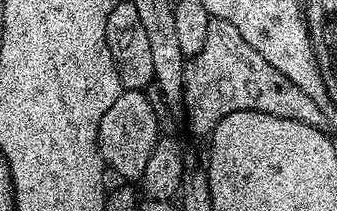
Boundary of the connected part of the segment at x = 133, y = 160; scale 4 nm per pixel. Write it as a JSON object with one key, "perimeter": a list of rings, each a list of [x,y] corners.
{"perimeter":[[[140,89],[122,91],[119,99],[111,103],[107,115],[103,115],[103,123],[99,123],[97,146],[101,159],[112,172],[114,169],[121,179],[140,179],[143,167],[147,167],[147,159],[151,159],[151,151],[158,143],[157,113],[149,102],[149,95]]]}

